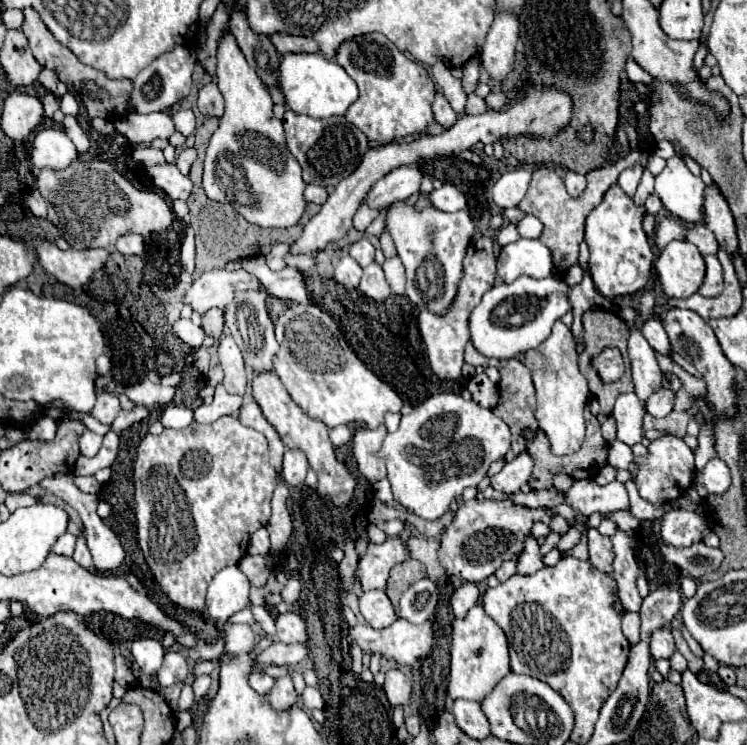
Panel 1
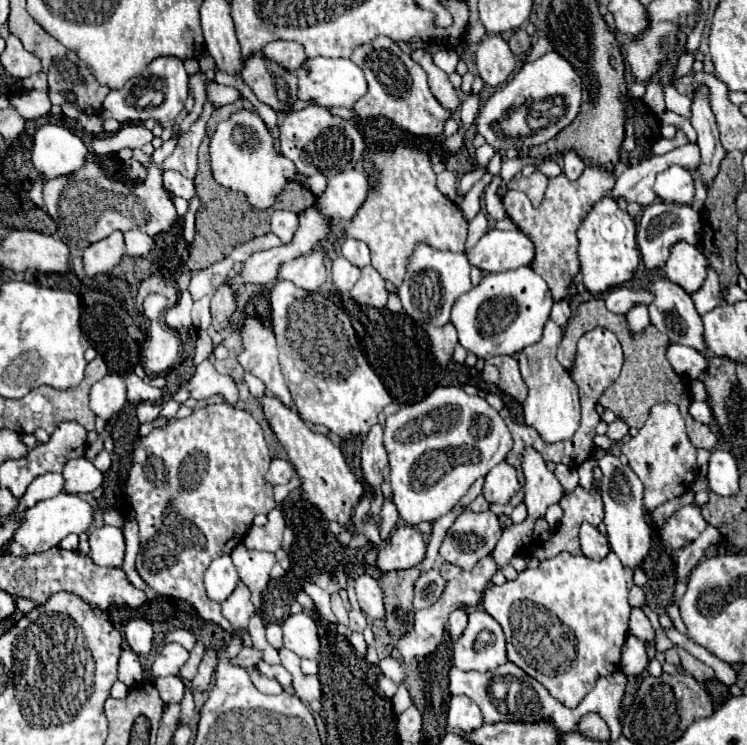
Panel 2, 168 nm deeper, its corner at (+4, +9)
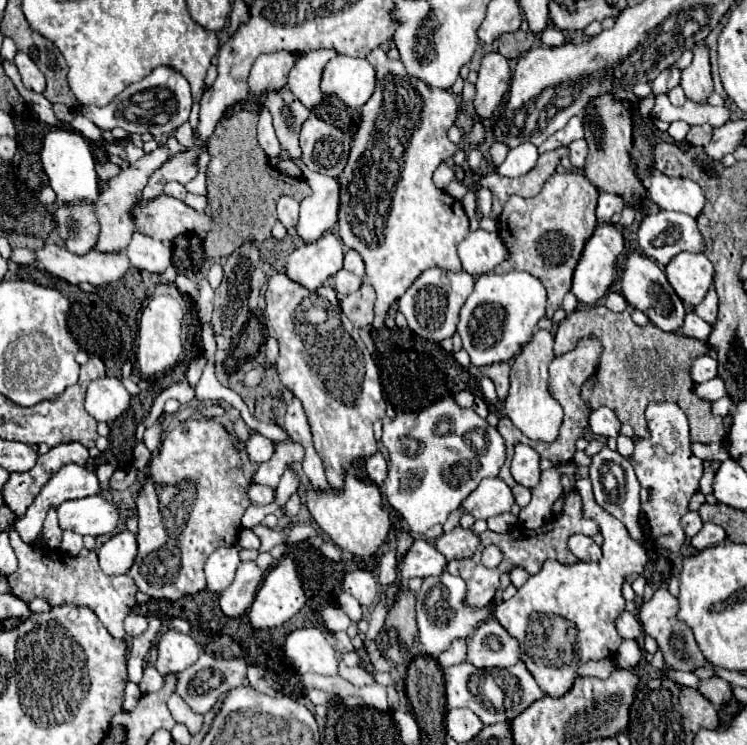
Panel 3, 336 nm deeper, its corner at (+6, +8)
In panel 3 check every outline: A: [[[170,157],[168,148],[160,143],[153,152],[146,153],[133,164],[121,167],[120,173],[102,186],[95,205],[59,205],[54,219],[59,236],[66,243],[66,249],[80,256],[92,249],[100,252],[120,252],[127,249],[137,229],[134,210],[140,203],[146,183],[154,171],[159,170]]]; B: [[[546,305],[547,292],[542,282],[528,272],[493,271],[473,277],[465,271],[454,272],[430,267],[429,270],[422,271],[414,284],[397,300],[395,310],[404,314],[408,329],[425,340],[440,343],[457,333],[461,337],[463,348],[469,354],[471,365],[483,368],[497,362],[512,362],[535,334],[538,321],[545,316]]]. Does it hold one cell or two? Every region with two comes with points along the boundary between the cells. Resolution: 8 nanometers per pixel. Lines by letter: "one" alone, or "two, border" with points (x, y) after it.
A: two, border (95, 204), (98, 223), (95, 248)
B: two, border (475, 277), (473, 288), (458, 312), (457, 332)

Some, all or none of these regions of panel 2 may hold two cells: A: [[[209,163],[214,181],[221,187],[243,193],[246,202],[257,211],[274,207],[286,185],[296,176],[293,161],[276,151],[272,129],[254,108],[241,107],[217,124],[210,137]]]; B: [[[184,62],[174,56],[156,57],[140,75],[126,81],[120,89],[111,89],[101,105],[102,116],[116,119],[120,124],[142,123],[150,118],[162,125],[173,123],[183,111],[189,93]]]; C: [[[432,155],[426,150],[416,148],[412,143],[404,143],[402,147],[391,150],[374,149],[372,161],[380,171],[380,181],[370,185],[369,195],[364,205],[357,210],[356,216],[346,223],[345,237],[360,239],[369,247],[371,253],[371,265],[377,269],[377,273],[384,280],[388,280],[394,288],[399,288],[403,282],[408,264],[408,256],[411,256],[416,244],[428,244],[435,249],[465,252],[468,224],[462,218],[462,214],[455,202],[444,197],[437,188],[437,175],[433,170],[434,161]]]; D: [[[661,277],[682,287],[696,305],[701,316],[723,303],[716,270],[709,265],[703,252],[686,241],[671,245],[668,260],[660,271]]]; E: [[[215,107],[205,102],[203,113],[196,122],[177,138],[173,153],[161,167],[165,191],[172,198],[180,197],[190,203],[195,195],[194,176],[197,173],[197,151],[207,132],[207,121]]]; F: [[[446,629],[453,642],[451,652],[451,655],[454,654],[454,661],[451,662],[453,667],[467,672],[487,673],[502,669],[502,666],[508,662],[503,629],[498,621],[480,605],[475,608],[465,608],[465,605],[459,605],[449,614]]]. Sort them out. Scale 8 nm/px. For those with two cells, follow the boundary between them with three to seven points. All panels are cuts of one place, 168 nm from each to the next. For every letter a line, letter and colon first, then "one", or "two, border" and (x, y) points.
A: one
B: one
C: one
D: two, border (708, 263), (703, 282), (691, 294)
E: two, border (163, 170), (176, 170), (192, 180)
F: two, border (467, 608), (466, 624), (459, 637), (453, 642)

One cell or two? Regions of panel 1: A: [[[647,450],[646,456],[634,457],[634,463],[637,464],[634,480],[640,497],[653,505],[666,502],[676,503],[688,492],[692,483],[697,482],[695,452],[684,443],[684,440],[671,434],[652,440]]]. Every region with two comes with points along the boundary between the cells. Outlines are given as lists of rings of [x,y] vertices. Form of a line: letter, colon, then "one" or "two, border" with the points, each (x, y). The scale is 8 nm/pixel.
A: one

